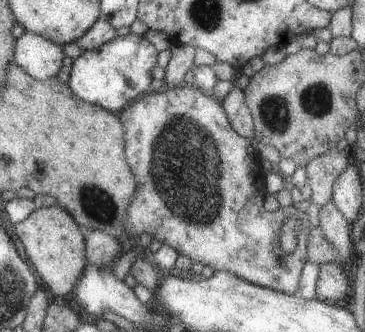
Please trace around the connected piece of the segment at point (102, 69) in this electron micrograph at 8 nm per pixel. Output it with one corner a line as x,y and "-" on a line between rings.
129,33
116,36
110,42
84,51
74,59
67,83
72,92
84,102
96,104
119,114
128,103
135,101
150,90
152,68
157,66
158,50
144,36

